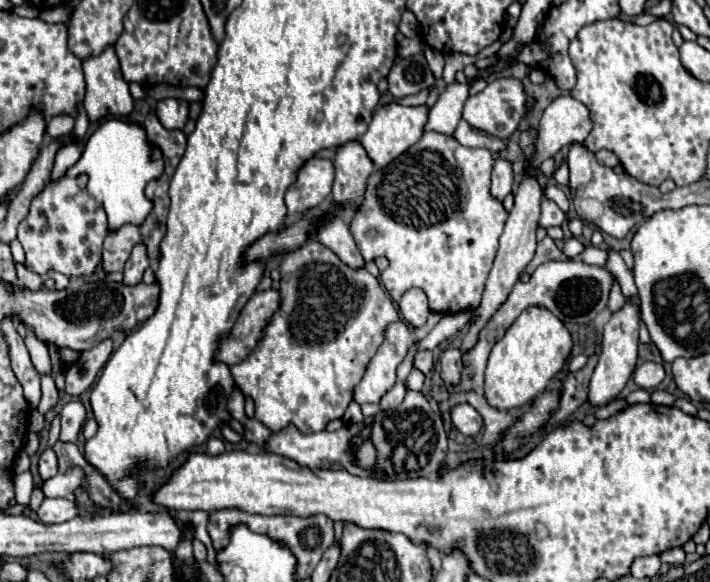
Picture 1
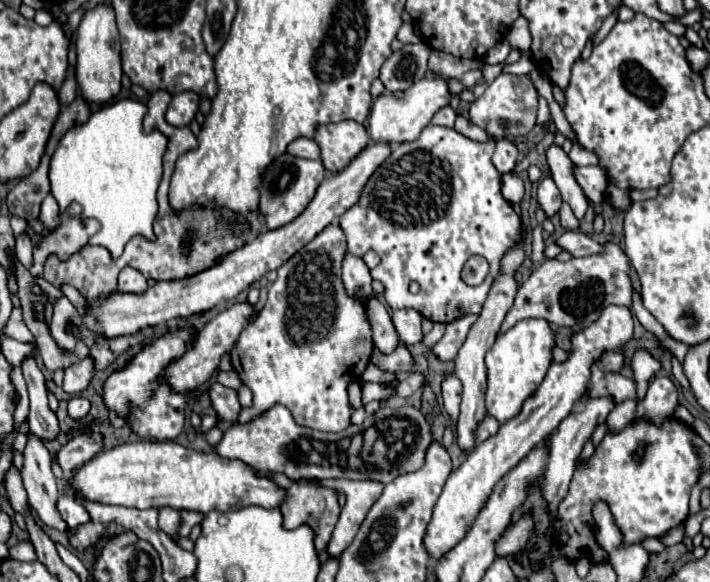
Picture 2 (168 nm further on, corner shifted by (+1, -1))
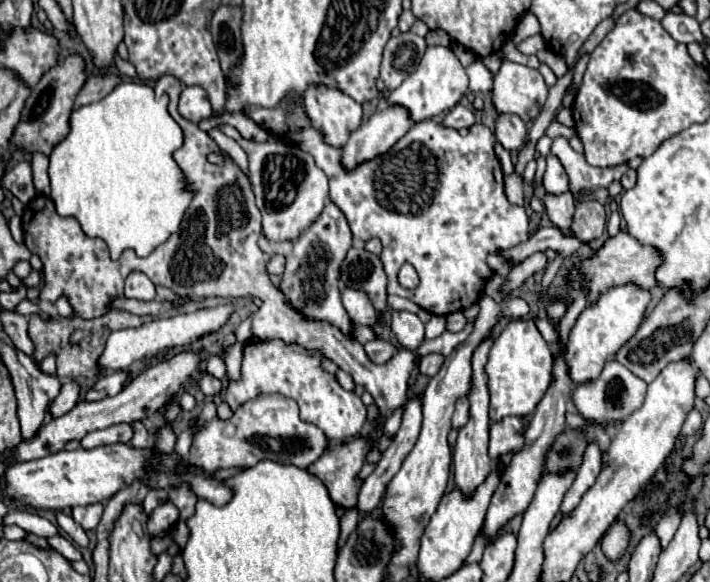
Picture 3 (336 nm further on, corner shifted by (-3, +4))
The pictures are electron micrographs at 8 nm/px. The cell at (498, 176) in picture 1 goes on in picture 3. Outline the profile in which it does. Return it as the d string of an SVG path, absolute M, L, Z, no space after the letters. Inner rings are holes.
M497 115L495 137L507 151L513 151L519 149L527 139L527 127L517 115Z

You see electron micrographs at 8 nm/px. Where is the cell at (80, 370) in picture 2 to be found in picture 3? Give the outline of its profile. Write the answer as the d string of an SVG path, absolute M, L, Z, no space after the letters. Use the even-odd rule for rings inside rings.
M69 381L61 387L59 395L51 401L49 405L49 413L51 417L61 417L65 413L69 413L75 405L77 405L77 397L79 397L79 385L75 385L75 381Z

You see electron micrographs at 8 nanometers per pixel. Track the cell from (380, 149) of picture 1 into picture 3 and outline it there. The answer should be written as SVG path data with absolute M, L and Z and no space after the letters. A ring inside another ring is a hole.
M431 45L427 47L425 55L421 57L421 63L413 75L409 75L397 89L389 91L387 103L403 105L409 109L413 121L423 121L423 119L433 119L443 115L447 109L455 107L459 99L467 91L467 75L451 47L443 45Z

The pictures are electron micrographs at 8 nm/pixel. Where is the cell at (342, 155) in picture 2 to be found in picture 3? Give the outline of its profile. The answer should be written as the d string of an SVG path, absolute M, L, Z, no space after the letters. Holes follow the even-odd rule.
M311 83L303 93L303 105L329 145L343 147L347 137L361 125L361 103L337 87Z

